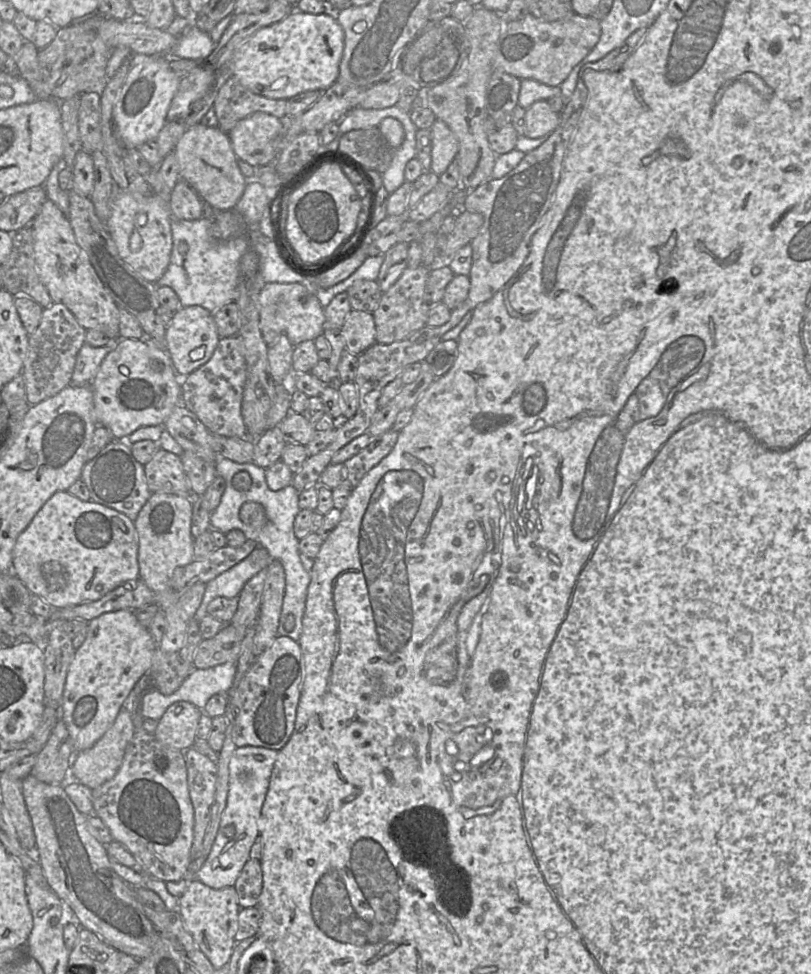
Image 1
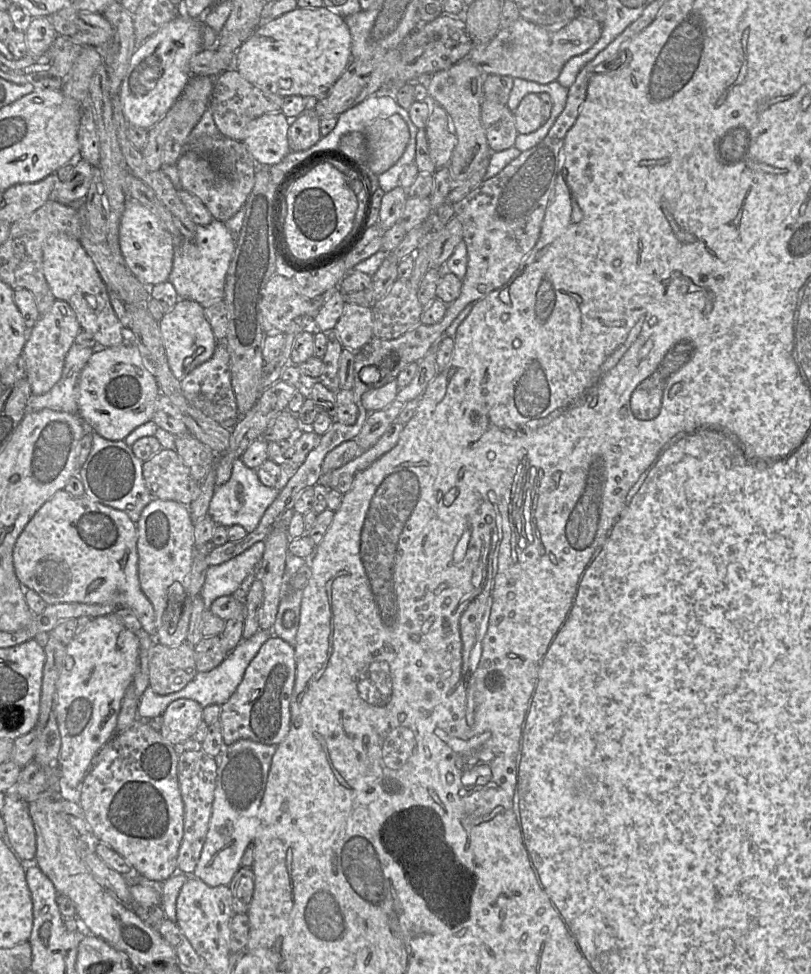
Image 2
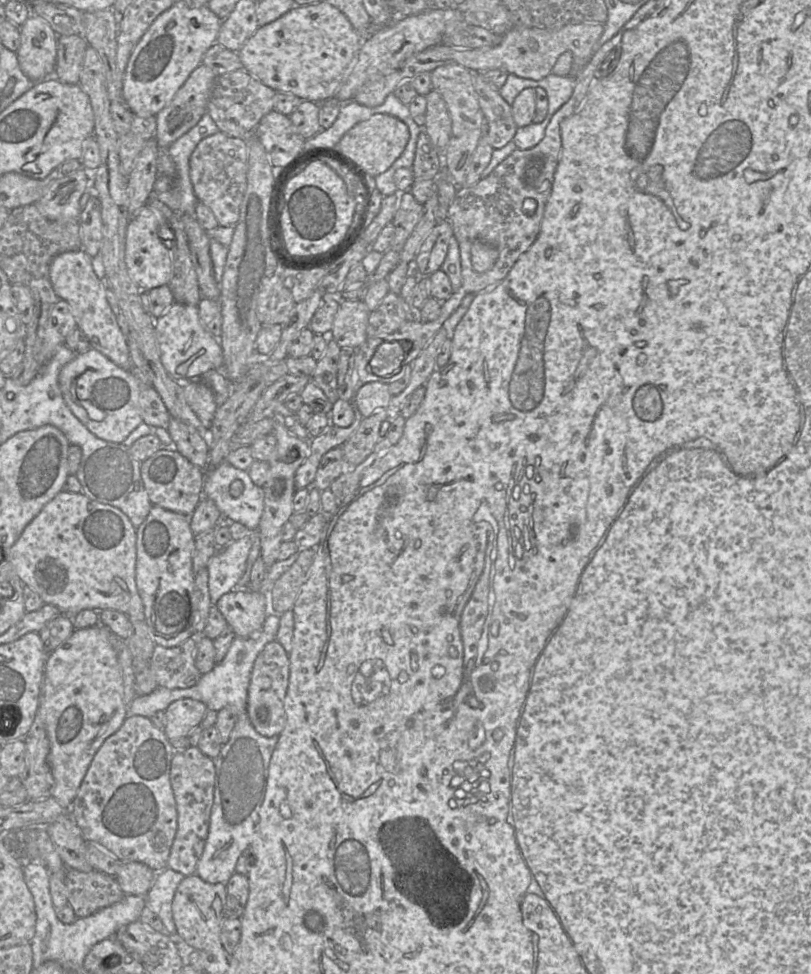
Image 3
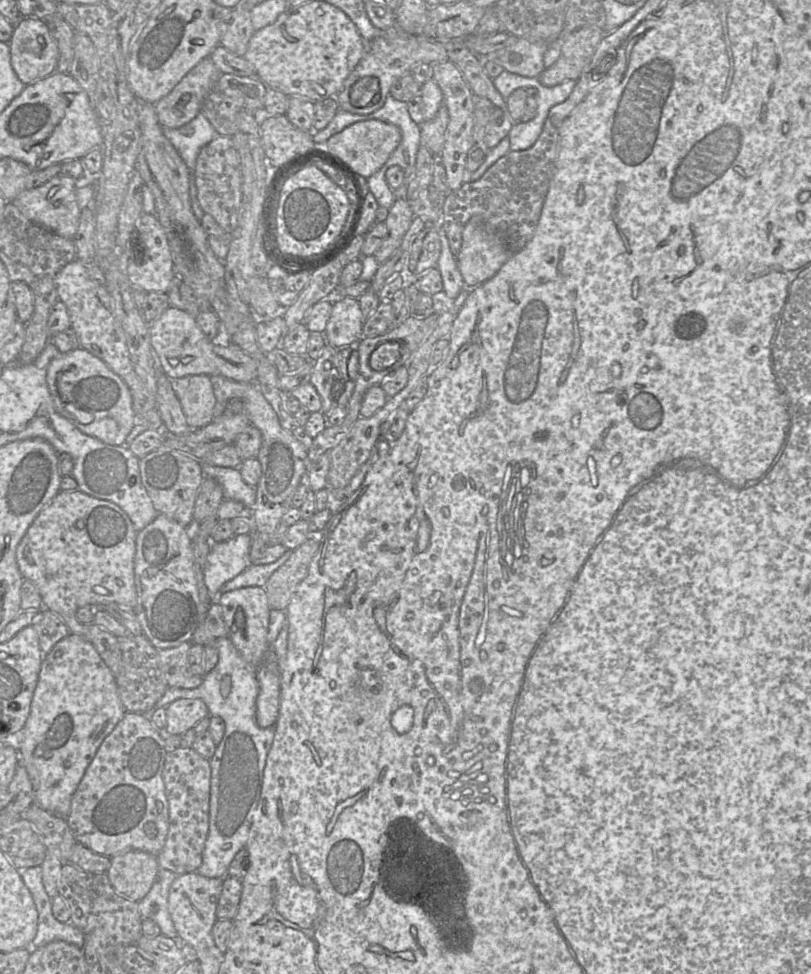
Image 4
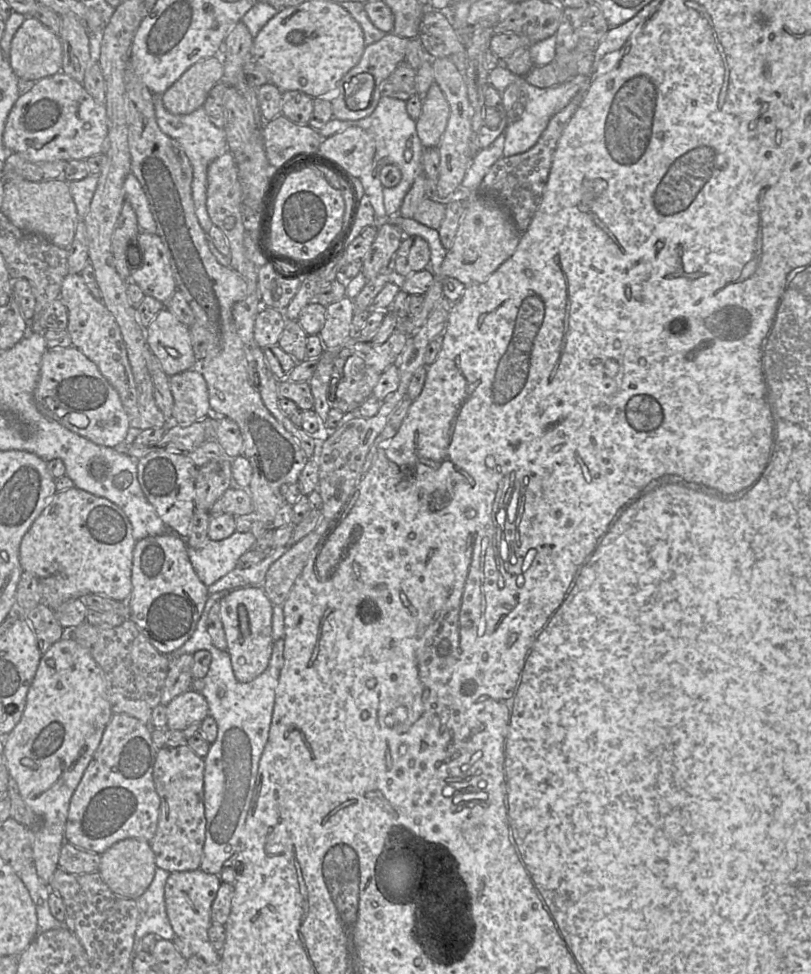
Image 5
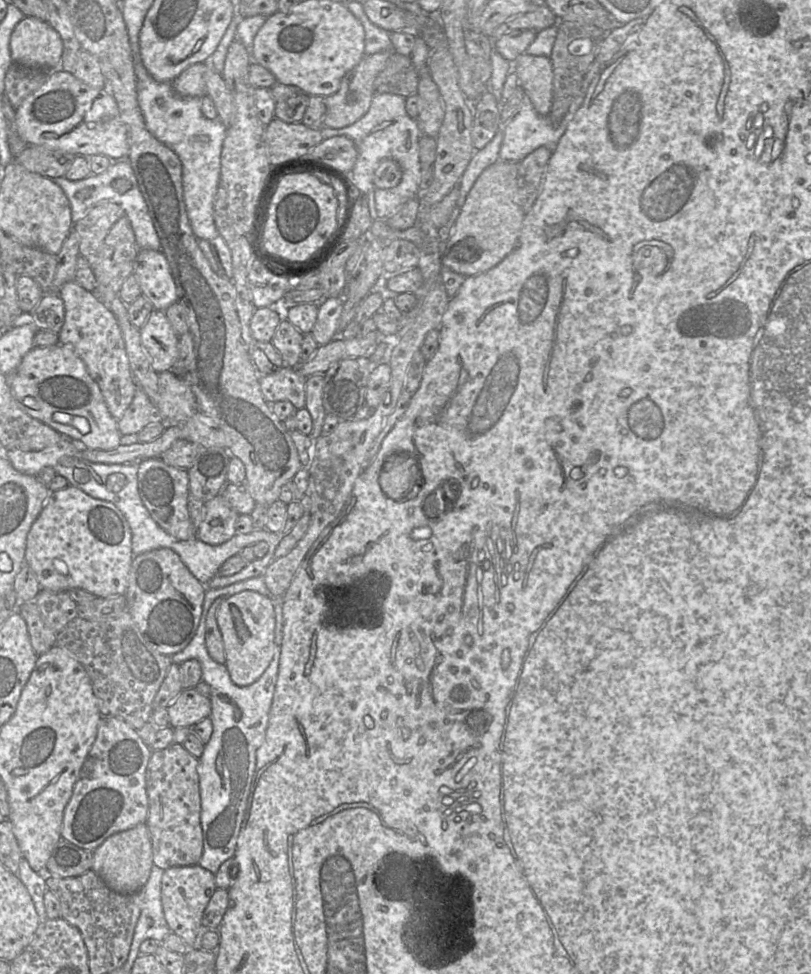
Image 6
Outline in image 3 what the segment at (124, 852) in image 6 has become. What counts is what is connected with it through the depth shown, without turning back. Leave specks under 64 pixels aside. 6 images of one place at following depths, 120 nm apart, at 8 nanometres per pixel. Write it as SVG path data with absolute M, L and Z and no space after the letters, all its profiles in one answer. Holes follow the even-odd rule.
M130 861L123 862L114 876L124 894L146 896L157 872L147 865Z

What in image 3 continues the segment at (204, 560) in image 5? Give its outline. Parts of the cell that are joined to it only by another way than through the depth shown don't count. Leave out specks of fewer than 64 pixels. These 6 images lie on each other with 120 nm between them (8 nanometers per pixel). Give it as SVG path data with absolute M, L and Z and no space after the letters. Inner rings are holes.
M249 535L219 547L209 560L208 589L212 605L216 605L224 594L239 588L239 581L245 571L247 558L252 546Z

